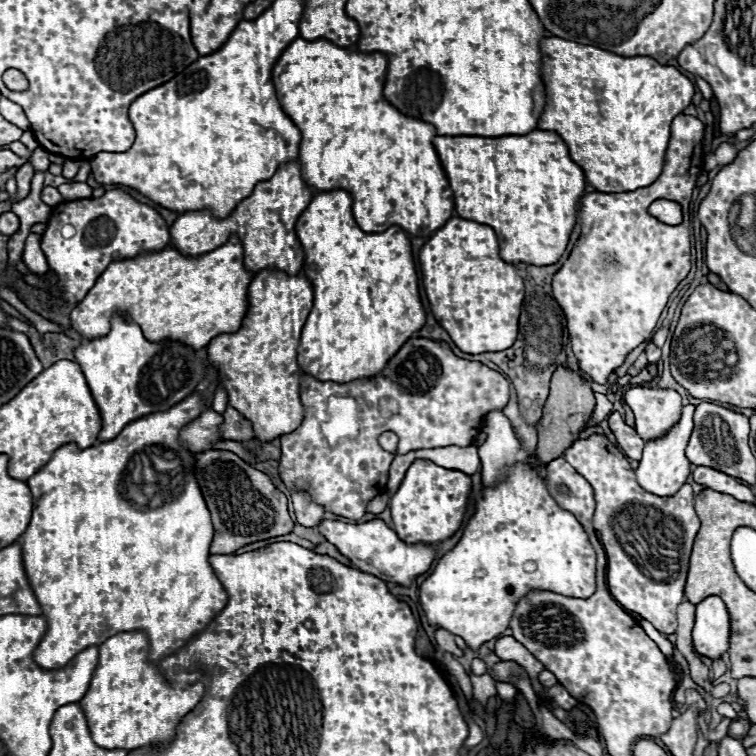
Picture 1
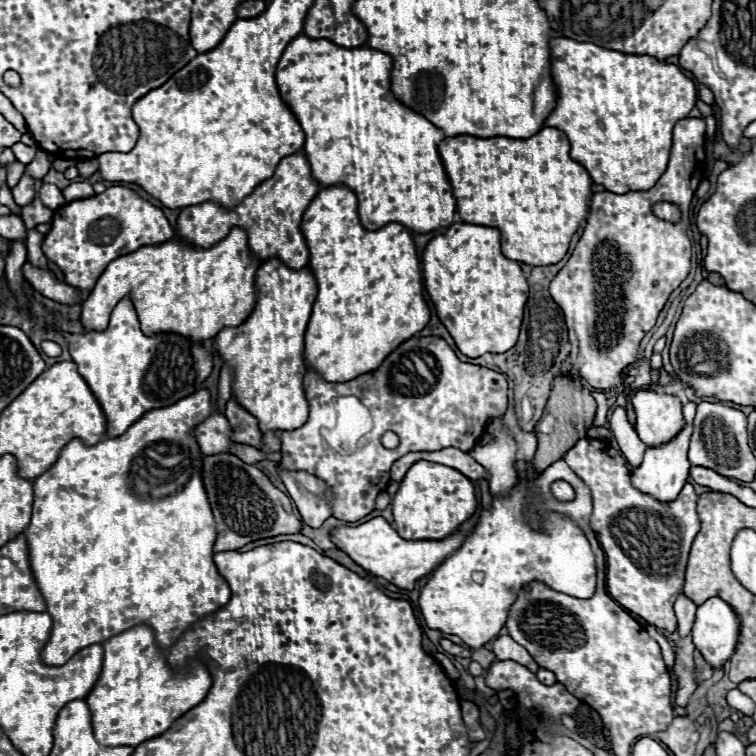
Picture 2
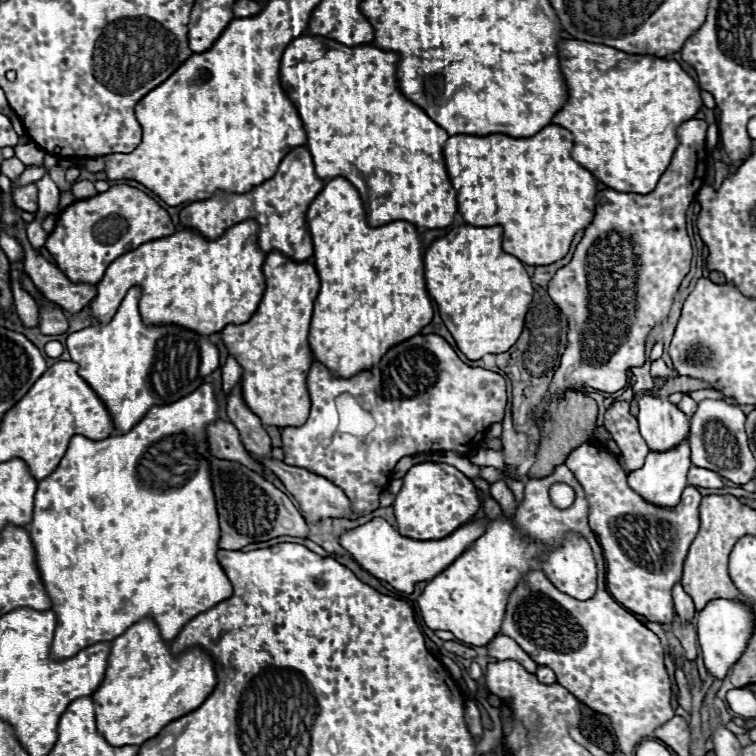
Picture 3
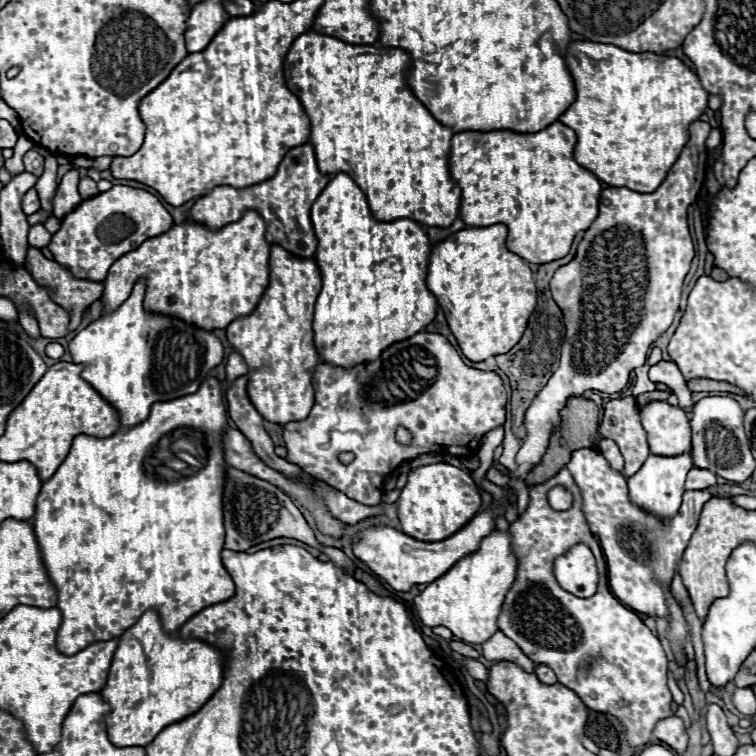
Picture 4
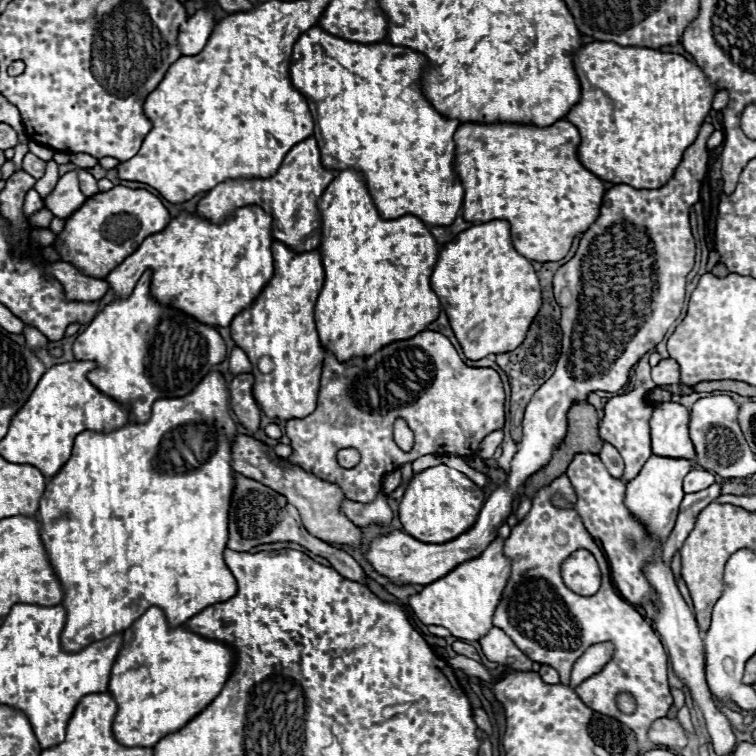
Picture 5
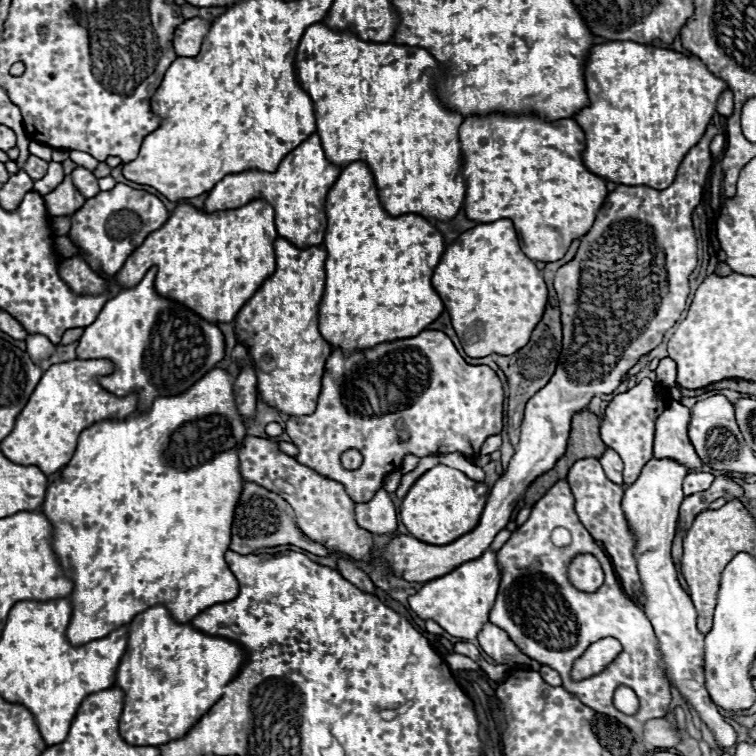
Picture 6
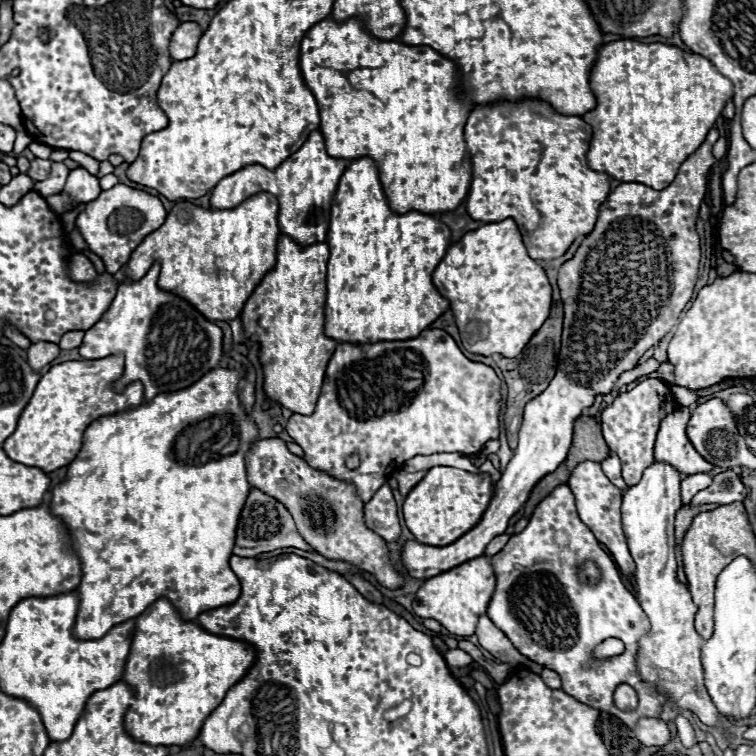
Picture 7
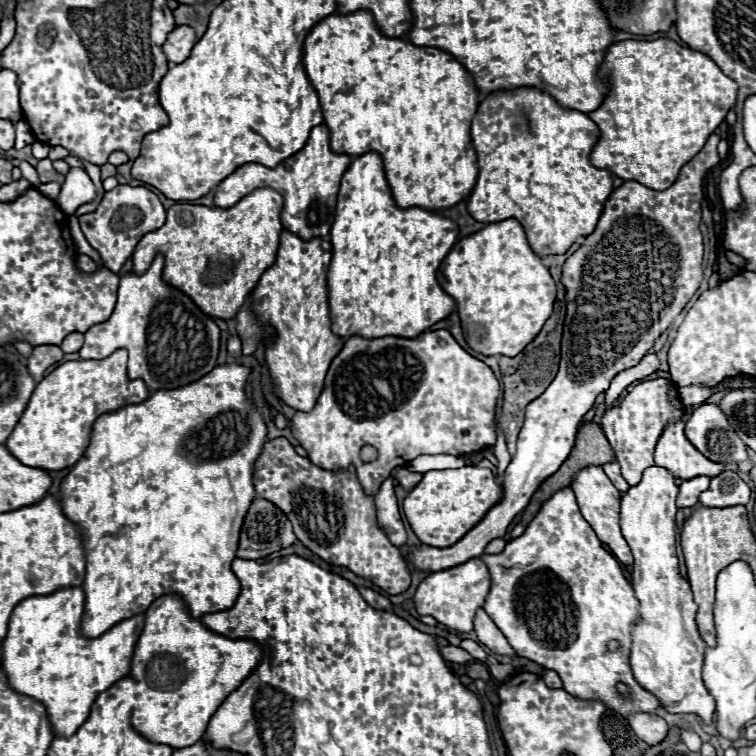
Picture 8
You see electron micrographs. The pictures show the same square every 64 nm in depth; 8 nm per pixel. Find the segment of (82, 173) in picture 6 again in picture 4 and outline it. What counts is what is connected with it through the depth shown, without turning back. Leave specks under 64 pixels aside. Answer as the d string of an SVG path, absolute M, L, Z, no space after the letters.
M82 178L80 184L78 184L78 192L80 196L86 200L86 196L96 196L98 194L98 188L96 188L96 182L92 178Z

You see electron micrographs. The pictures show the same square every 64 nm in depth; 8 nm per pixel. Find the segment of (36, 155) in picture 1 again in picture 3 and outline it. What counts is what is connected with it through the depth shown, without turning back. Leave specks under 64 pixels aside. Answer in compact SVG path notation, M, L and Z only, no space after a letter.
M28 166L28 168L24 170L24 174L20 176L20 180L16 180L16 182L12 184L12 188L18 188L18 186L22 186L22 184L32 184L32 182L40 180L44 174L46 174L46 168L44 168L44 166Z

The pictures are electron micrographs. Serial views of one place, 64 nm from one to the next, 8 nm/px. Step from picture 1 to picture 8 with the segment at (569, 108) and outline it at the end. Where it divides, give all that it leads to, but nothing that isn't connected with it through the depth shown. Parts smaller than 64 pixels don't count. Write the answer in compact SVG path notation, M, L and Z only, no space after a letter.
M668 38L654 42L614 42L604 54L598 76L606 80L608 94L604 96L600 108L588 114L588 118L600 128L600 138L592 148L590 164L600 170L610 170L622 180L640 182L652 190L666 190L670 184L674 184L680 168L702 150L708 136L726 118L738 92L734 80L730 80L706 54L682 48Z

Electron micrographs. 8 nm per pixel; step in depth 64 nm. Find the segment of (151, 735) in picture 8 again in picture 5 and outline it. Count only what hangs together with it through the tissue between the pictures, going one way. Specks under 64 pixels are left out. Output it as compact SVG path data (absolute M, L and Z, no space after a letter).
M148 608L130 628L124 630L122 648L112 666L108 692L118 704L118 712L112 722L116 742L120 742L122 746L152 748L162 736L182 728L190 718L200 714L218 696L218 692L230 676L232 662L234 652L226 644L206 640L184 628L170 628L160 608Z

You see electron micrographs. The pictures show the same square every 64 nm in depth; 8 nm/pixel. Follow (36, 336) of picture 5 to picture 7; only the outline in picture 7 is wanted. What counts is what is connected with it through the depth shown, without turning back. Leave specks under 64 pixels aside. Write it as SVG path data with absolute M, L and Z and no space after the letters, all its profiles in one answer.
M32 342L30 348L28 348L28 360L30 360L30 366L34 370L40 370L44 364L52 362L56 356L58 356L60 348L58 344L52 344L52 342Z

